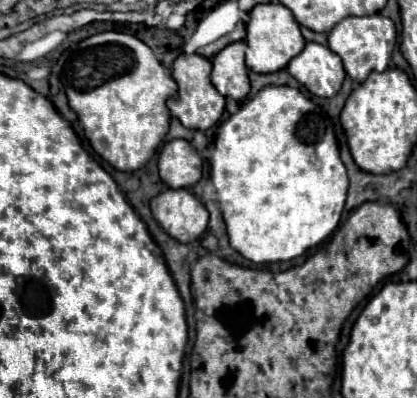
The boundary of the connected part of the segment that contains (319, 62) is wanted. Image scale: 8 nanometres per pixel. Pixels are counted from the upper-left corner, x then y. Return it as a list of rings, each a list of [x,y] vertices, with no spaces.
[[[307,43],[305,49],[289,61],[287,71],[317,97],[333,97],[345,79],[341,57],[319,43]]]

